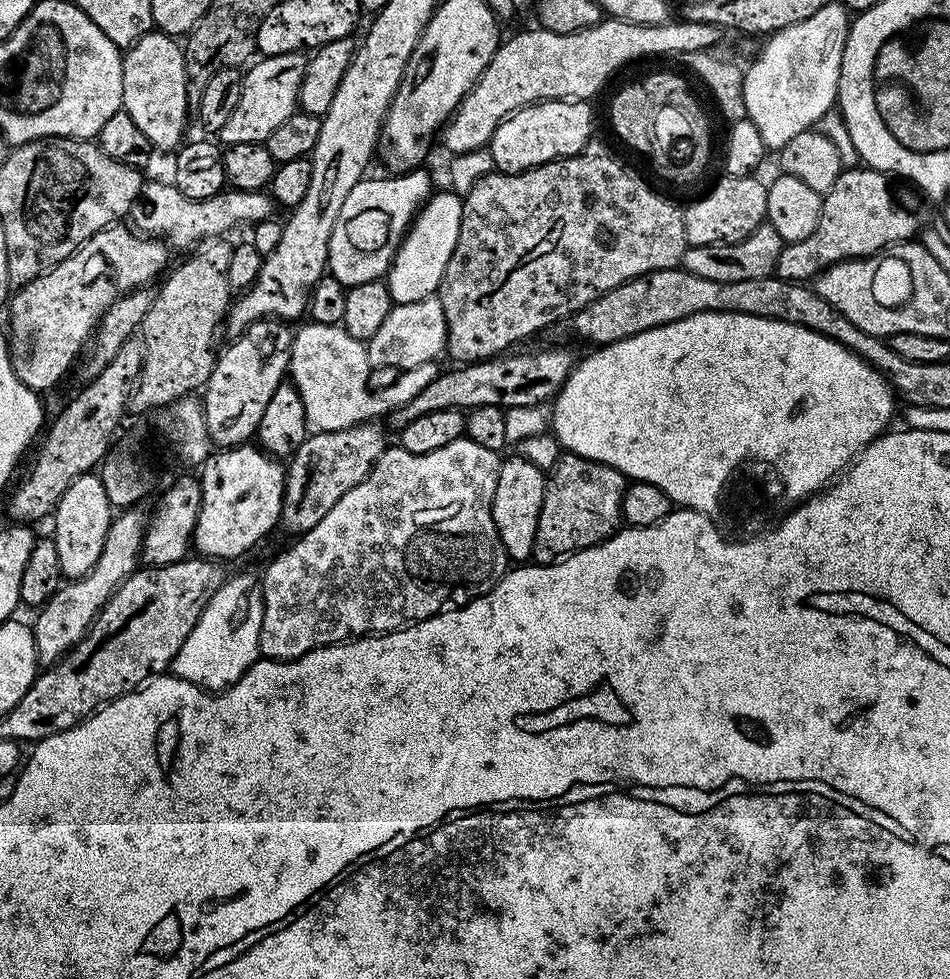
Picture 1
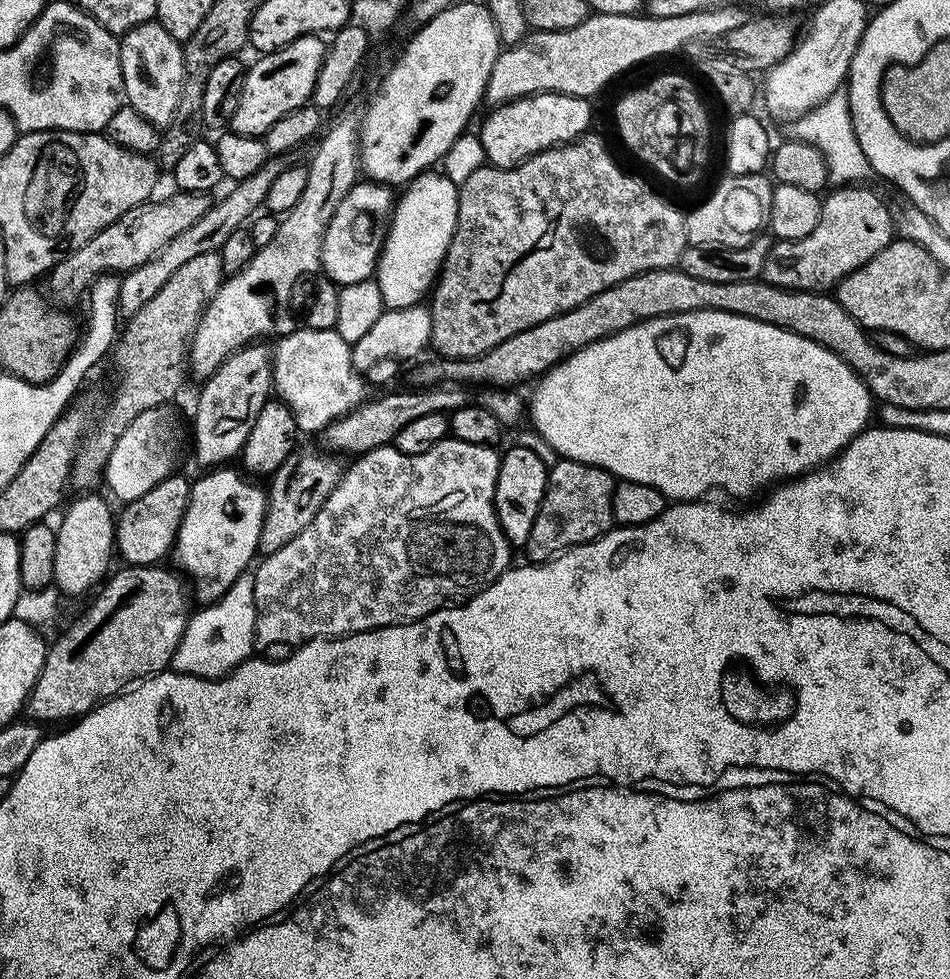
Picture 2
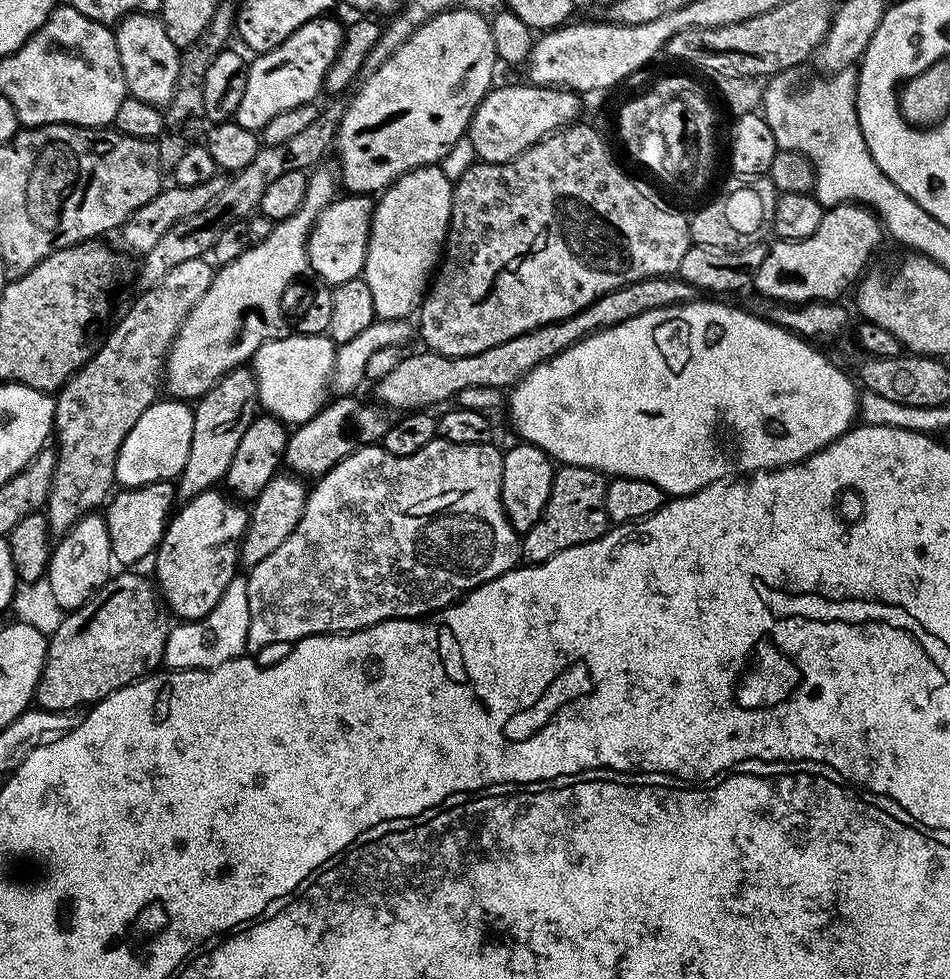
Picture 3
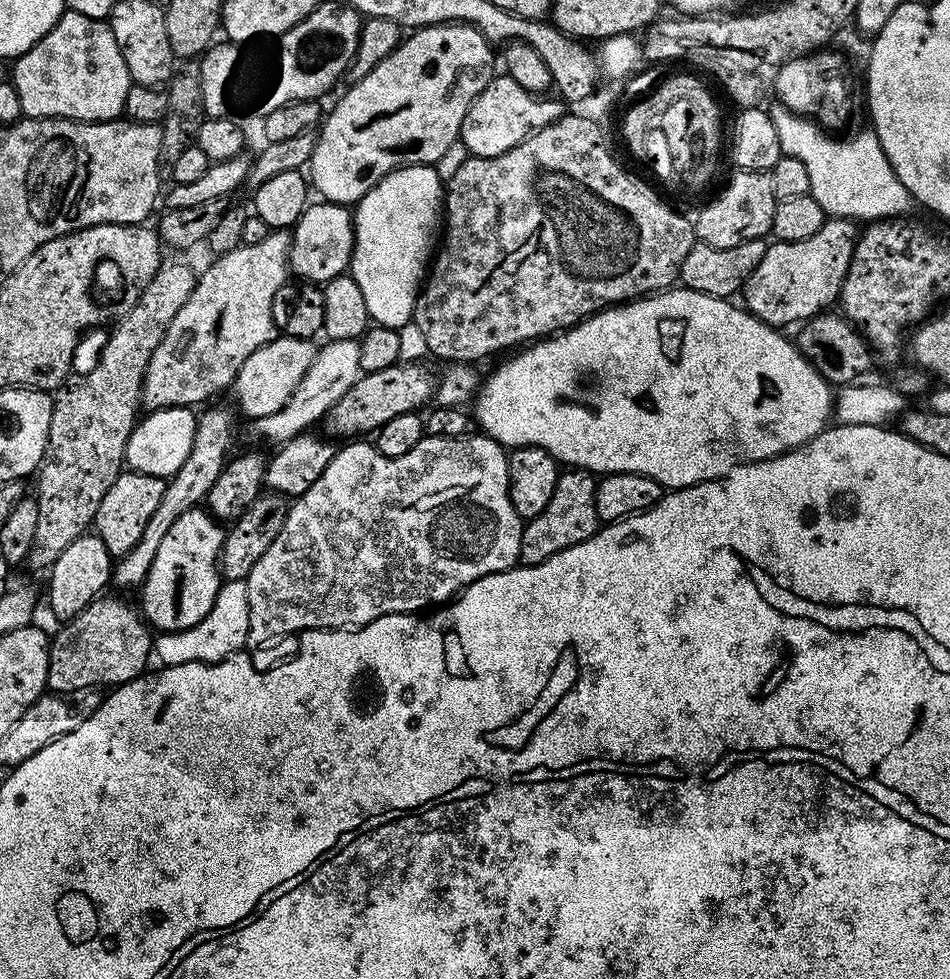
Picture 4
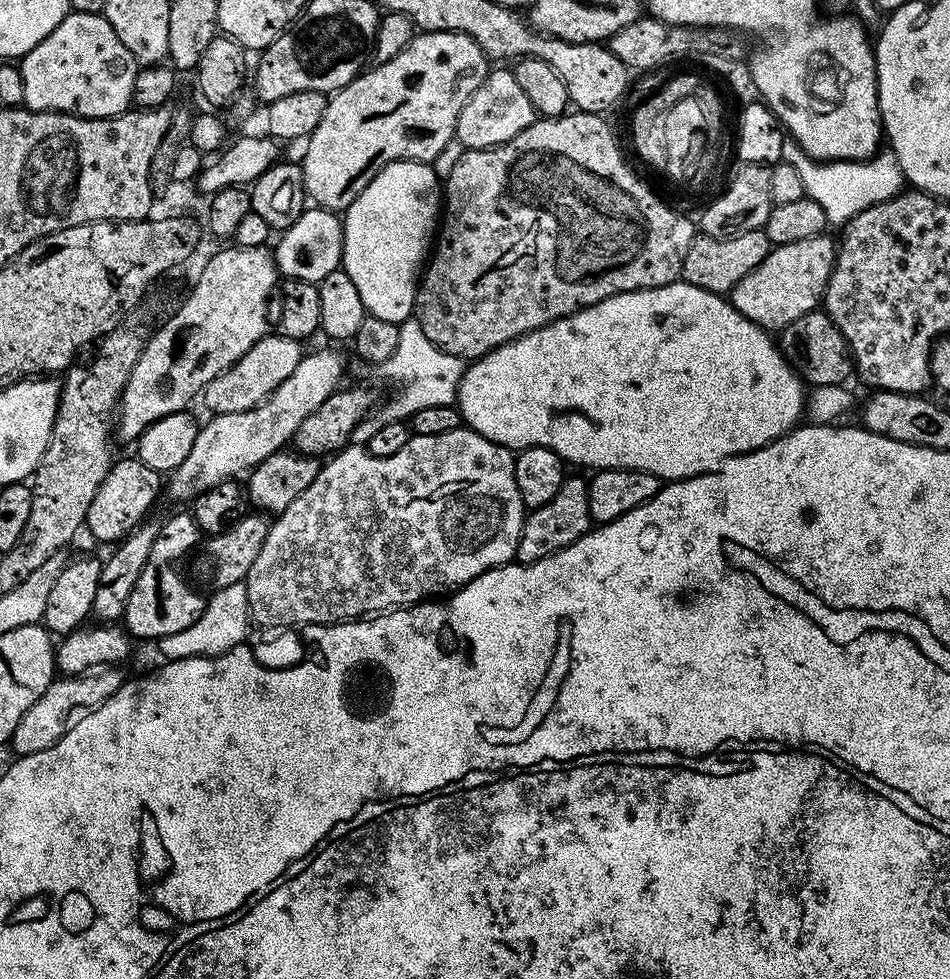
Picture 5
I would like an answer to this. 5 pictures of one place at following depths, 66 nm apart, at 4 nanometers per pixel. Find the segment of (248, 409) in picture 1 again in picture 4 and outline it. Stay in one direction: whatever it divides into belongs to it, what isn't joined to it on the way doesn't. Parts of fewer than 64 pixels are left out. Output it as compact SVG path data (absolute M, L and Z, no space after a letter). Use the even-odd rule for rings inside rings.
M207 408L203 409L204 413L202 411L199 413L196 421L194 446L190 450L190 458L186 458L186 462L182 462L176 475L165 483L162 502L158 502L154 514L150 514L150 519L142 530L142 538L138 538L134 548L113 563L111 579L113 585L117 584L120 588L132 588L132 590L139 589L144 583L146 574L150 574L150 565L154 562L154 553L158 551L162 537L168 533L170 526L174 526L178 518L182 518L182 514L186 514L186 510L197 507L203 501L204 495L208 493L210 486L214 486L214 481L218 479L218 474L229 459L228 447L232 444L232 427L236 424L235 418L232 417L233 409Z

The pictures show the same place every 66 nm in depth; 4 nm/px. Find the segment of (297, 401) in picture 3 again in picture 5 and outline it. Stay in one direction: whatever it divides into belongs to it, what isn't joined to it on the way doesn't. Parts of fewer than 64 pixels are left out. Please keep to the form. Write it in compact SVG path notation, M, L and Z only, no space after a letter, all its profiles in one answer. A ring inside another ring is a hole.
M269 334L261 338L234 366L230 366L214 382L204 387L202 401L212 414L234 414L242 410L250 410L258 406L267 396L290 374L294 374L294 366L298 366L302 355L301 341L291 340L279 334Z

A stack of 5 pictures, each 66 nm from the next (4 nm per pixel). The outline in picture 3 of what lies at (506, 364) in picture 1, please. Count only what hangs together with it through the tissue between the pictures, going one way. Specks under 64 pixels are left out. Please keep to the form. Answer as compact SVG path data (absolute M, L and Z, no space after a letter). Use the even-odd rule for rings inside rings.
M352 394L341 395L333 404L325 403L305 424L297 424L291 429L283 463L289 473L301 478L325 476L357 448L376 446L383 441L386 430L394 423L393 413L375 402L359 404L356 398Z

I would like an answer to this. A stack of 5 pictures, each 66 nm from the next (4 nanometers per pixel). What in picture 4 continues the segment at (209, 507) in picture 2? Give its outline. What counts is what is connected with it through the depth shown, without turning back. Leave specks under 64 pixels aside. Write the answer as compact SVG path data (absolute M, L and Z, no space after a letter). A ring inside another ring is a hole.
M197 506L186 510L186 514L182 514L182 518L178 518L174 526L170 526L168 533L162 537L162 543L154 553L154 562L150 565L150 574L146 574L144 583L138 589L138 595L140 595L138 607L144 619L157 633L181 632L202 622L202 618L210 614L210 606L214 606L214 598L222 583L218 561L225 535L221 521L215 520L207 510Z

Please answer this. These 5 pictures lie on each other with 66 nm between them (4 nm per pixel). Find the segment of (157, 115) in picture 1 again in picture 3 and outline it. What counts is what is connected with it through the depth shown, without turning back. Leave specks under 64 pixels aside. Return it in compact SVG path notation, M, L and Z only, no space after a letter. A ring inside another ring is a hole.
M130 12L115 25L114 35L118 46L118 58L122 62L122 74L129 93L157 106L167 105L174 94L174 82L178 82L178 66L181 49L170 42L166 26L159 15L151 12Z

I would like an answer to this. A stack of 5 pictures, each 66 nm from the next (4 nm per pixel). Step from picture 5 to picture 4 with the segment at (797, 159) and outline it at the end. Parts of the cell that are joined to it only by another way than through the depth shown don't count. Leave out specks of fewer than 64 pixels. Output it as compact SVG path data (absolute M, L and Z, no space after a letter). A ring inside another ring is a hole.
M773 103L773 108L767 109L768 117L774 122L774 131L778 133L778 146L783 155L790 158L798 158L803 168L810 177L810 195L818 206L822 206L825 217L838 220L851 220L853 222L871 222L873 220L891 220L903 217L911 208L914 208L914 201L910 190L902 186L898 174L894 174L894 166L890 158L882 150L875 132L865 130L856 132L852 140L828 140L829 133L821 129L820 125L810 122L809 117L797 116L796 113L784 104Z

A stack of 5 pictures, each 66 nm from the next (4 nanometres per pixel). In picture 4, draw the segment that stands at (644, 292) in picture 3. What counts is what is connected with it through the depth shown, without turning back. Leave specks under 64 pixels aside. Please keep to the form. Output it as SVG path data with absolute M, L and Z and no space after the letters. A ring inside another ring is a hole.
M397 362L386 366L386 370L363 373L324 415L323 435L328 438L360 438L363 432L375 433L383 424L390 422L390 418L423 409L423 404L435 397L437 383L437 373L432 373L428 362Z

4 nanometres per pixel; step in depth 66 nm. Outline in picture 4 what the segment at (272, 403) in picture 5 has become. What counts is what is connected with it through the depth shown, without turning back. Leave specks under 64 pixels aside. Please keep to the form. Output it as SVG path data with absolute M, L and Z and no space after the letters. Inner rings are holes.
M328 340L327 343L325 343L325 348L322 347L317 351L317 354L315 358L312 359L312 365L310 366L310 370L306 370L306 374L301 378L301 380L298 382L298 386L294 390L294 394L291 398L288 399L286 402L286 406L282 406L282 410L278 410L274 414L266 414L262 418L258 418L257 420L252 420L250 426L252 426L252 432L254 435L257 436L260 440L269 440L270 443L272 443L272 446L279 446L282 444L285 444L288 440L294 439L295 436L299 436L301 434L307 433L309 431L308 428L311 426L312 423L323 421L324 415L330 410L330 406L334 406L334 402L338 402L338 398L342 398L342 394L346 394L346 390L350 390L350 386L354 386L354 382L360 375L362 375L360 371L360 363L358 362L358 350L360 349L359 343L354 340Z

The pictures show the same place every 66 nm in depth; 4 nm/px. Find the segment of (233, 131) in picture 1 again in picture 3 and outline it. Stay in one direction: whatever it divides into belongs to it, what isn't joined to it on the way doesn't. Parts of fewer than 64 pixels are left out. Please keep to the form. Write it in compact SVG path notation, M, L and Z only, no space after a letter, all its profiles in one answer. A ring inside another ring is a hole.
M331 15L319 16L306 22L306 26L298 26L286 42L274 46L274 50L259 53L253 59L256 61L247 65L246 94L242 94L234 117L238 126L259 133L274 114L311 104L317 99L316 95L321 95L326 74L344 46L345 25L332 19Z

